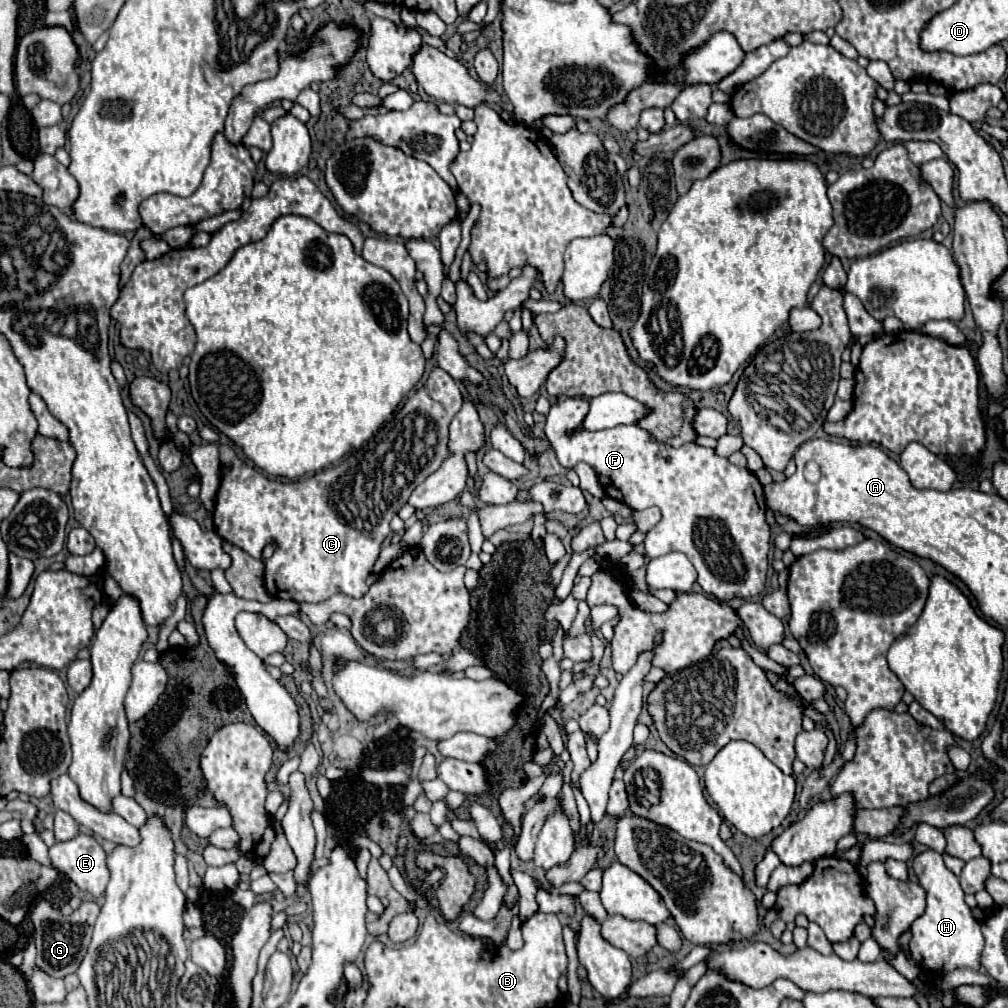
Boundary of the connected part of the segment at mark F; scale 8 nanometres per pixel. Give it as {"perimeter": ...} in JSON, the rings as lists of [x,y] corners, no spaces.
{"perimeter":[[[564,398],[552,404],[546,416],[546,438],[550,440],[558,462],[564,468],[574,468],[578,462],[586,462],[598,476],[606,494],[632,510],[644,510],[658,506],[662,520],[646,534],[644,548],[648,556],[662,556],[668,552],[682,552],[688,556],[698,572],[698,584],[702,590],[718,602],[730,602],[734,598],[748,600],[764,590],[766,570],[768,570],[768,550],[770,550],[770,526],[766,524],[764,512],[764,490],[758,478],[748,470],[722,458],[714,448],[702,448],[694,442],[682,448],[672,448],[658,442],[650,432],[640,426],[618,426],[612,430],[590,432],[582,428],[588,414],[590,402],[586,398]]]}

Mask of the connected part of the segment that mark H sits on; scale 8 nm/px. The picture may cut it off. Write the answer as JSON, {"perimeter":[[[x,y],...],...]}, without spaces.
{"perimeter":[[[928,850],[914,858],[914,870],[920,886],[928,892],[926,912],[912,924],[910,956],[934,974],[948,974],[956,968],[980,968],[980,952],[984,948],[984,936],[980,924],[972,918],[968,904],[964,902],[964,892],[960,888],[958,876],[954,876],[942,860],[942,854]]]}

